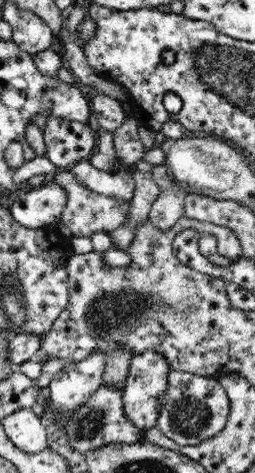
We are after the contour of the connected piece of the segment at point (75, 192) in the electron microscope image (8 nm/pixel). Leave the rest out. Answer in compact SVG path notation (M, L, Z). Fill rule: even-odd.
M69 168L58 170L52 177L56 184L63 186L63 189L68 192L67 208L64 209L59 222L71 230L72 237L91 237L102 231L109 234L125 224L130 203L111 199L87 189L87 186L81 185L75 179Z

